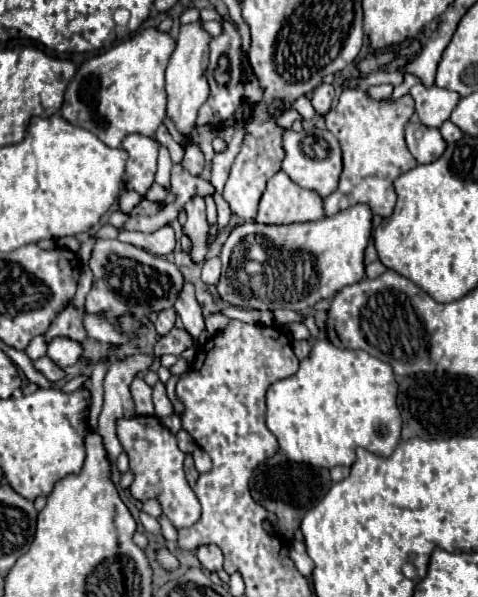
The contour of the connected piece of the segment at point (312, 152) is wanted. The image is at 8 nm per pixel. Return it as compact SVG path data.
M288 129L284 133L284 163L282 171L300 187L316 191L322 199L328 197L338 189L338 177L342 173L342 157L340 157L340 145L338 139L330 131L322 129L310 129L310 131L292 131Z

